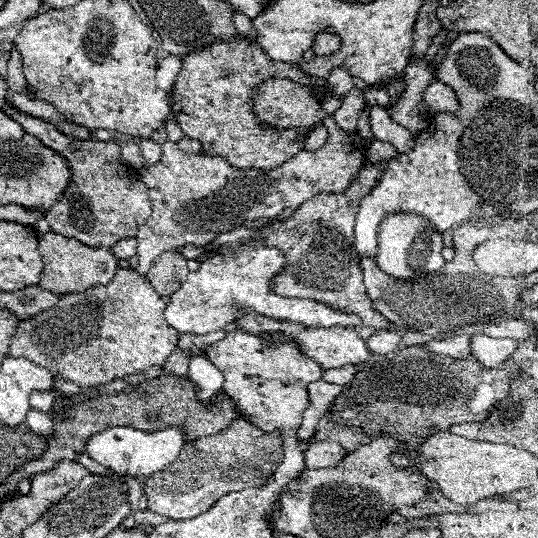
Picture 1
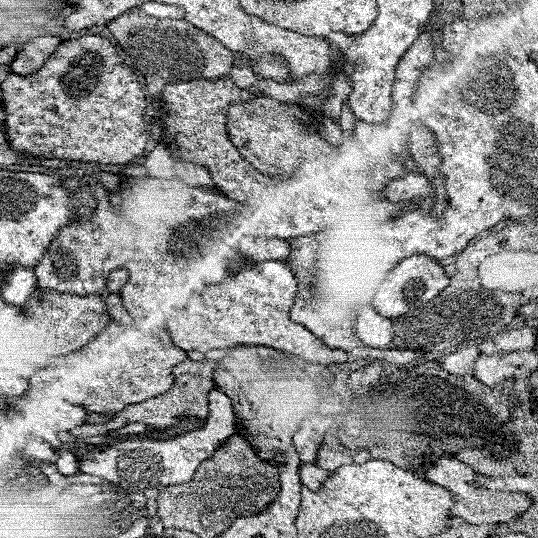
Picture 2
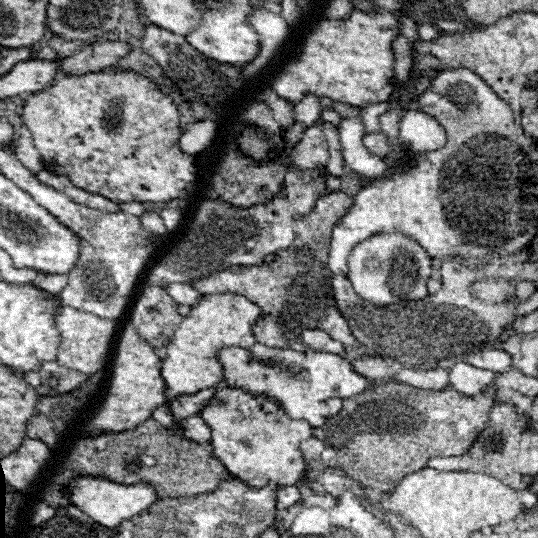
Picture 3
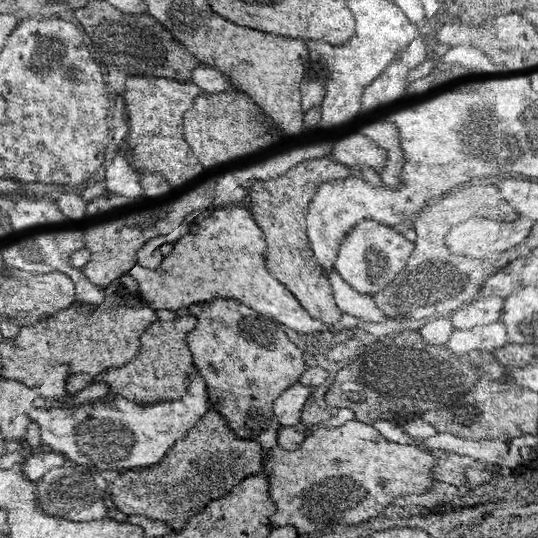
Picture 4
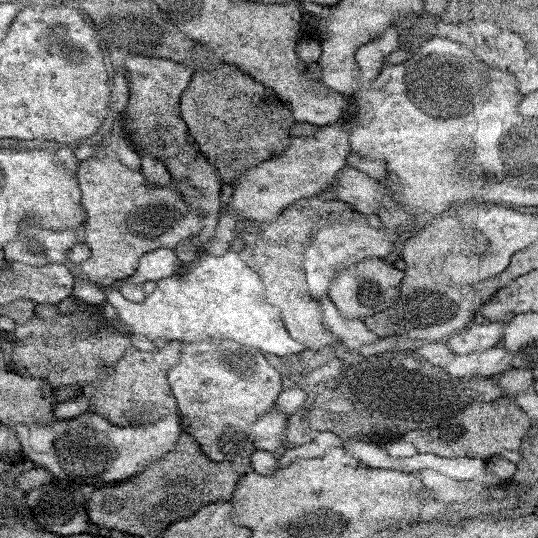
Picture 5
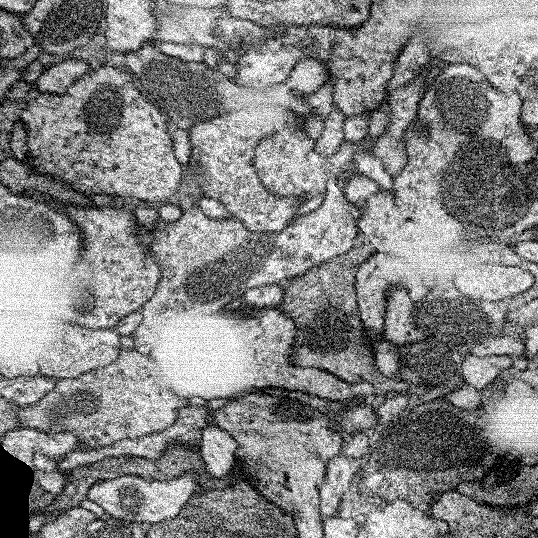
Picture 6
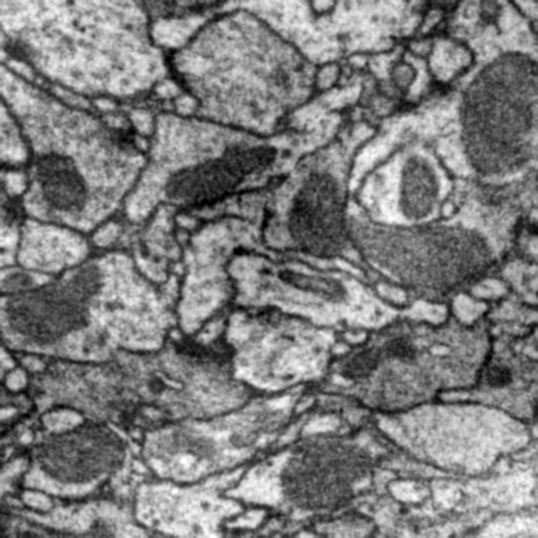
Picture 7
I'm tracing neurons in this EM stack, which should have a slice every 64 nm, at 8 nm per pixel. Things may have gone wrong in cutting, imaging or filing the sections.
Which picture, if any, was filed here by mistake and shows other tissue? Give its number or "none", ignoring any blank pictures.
none

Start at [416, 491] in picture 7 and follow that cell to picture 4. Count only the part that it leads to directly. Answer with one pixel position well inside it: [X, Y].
[403, 537]

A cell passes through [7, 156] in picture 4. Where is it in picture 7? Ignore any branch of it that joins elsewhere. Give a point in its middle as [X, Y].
[76, 23]

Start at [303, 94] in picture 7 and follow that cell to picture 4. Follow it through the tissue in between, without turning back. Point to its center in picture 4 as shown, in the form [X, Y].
[156, 142]

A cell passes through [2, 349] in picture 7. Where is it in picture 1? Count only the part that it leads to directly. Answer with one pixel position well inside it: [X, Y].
[8, 395]

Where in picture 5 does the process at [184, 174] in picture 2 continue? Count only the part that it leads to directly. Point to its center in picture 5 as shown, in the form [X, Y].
[154, 171]

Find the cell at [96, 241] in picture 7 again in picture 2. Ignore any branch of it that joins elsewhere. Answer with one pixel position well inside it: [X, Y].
[118, 280]

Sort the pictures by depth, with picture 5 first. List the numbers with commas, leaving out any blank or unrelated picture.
5, 4, 2, 6, 1, 3, 7

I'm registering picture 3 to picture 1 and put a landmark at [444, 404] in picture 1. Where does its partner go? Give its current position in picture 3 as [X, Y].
[429, 437]

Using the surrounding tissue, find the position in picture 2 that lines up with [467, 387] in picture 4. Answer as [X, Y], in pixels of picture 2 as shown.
[505, 419]

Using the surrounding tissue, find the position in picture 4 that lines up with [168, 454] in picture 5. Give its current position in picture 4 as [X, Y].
[198, 434]

